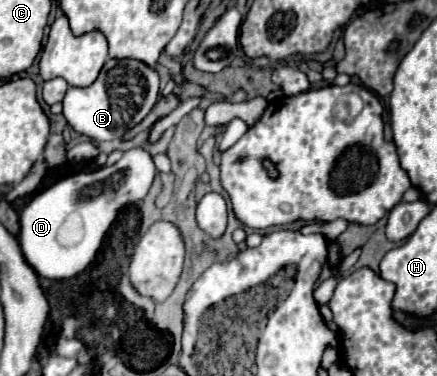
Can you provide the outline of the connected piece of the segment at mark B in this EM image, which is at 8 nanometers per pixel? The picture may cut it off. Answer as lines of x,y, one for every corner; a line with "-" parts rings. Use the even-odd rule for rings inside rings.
107,59
97,81
85,89
69,87
63,99
63,115
67,123
93,141
109,141
127,135
153,109
159,95
159,77
155,69
135,59

